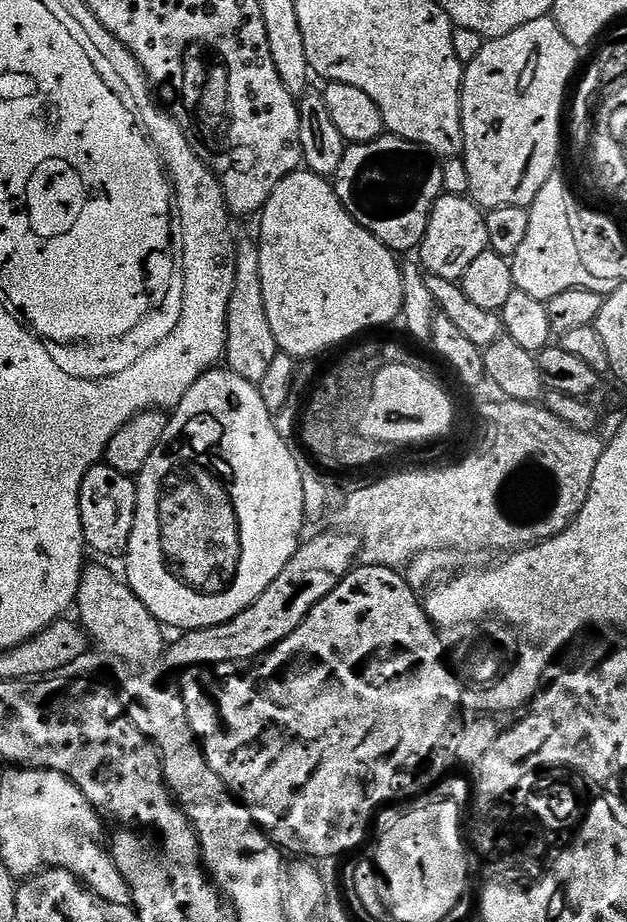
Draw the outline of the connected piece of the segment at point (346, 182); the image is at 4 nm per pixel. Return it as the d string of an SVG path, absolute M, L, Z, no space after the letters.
M385 134L376 140L361 144L348 144L342 154L342 163L338 165L334 177L334 187L342 206L374 238L381 240L393 253L408 252L419 249L424 241L426 226L437 200L444 192L442 186L443 163L433 156L427 148L403 140L400 136Z

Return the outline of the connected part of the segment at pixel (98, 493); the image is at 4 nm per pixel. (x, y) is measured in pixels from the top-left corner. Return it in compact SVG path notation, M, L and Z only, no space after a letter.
M106 462L92 465L91 470L82 478L80 487L80 517L85 545L97 552L97 557L123 557L128 551L130 534L134 530L136 513L136 481L126 474L118 474Z

